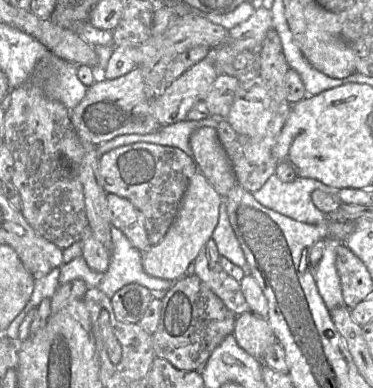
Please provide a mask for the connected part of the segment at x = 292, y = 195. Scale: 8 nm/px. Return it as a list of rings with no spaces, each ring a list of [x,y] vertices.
[[[274,173],[252,195],[262,206],[292,220],[312,225],[327,224],[327,214],[318,210],[311,201],[311,194],[315,190],[322,190],[333,196],[340,191],[311,178],[282,182]]]

